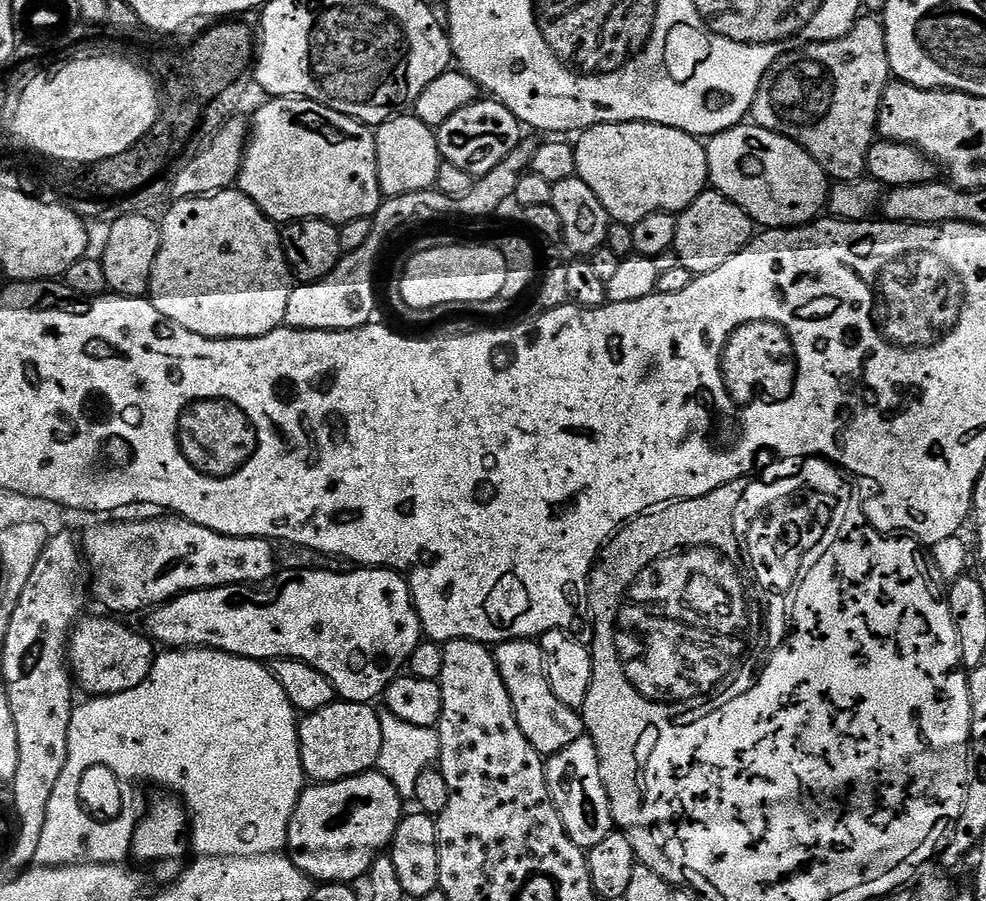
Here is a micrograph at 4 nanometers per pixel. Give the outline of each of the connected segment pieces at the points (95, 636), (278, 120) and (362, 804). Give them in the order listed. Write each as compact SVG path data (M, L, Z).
M90 616L77 623L68 641L68 666L75 683L79 687L81 684L92 698L134 690L134 686L147 680L152 663L156 661L158 652L157 649L152 649L153 641L148 641L142 633L119 624L116 621L119 619L103 620L100 616Z
M272 98L250 116L250 135L238 188L280 226L293 220L326 220L339 226L354 218L373 217L382 203L373 129L313 100Z
M378 770L363 772L333 784L317 784L305 787L298 806L290 818L288 827L288 854L294 866L308 875L313 882L351 885L352 880L367 877L370 866L391 845L400 821L405 815L405 801L398 794L394 782Z

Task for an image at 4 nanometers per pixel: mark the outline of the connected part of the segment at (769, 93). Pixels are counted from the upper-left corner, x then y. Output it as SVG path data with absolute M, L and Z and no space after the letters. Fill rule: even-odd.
M876 18L857 20L841 40L821 44L807 44L794 52L787 52L765 74L758 94L752 103L751 123L781 136L788 136L802 146L833 181L858 180L868 167L868 151L877 139L882 94L890 83L888 51L883 23Z

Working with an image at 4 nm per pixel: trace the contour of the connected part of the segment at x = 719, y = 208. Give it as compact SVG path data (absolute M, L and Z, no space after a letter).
M706 190L690 207L676 216L674 256L679 264L692 272L693 277L705 276L710 274L710 270L718 270L718 266L730 262L730 258L746 248L752 239L752 219L720 192Z

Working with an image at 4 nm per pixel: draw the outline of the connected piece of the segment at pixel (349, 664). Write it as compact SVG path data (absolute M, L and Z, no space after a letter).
M360 566L356 572L328 572L318 568L304 568L301 572L281 571L271 582L263 586L249 586L246 584L231 584L225 588L202 588L199 592L185 592L176 597L175 600L169 600L155 613L156 621L153 622L152 628L156 631L155 639L161 640L164 646L172 650L181 648L216 648L219 652L228 652L232 656L245 656L251 660L261 662L271 662L273 660L297 660L306 662L314 666L334 686L337 697L342 700L349 700L355 704L372 704L379 701L388 688L391 680L396 679L405 671L410 657L414 650L422 643L422 629L420 619L416 613L416 607L412 601L412 592L408 588L408 581L398 572L393 572L390 568L374 568L371 566Z

